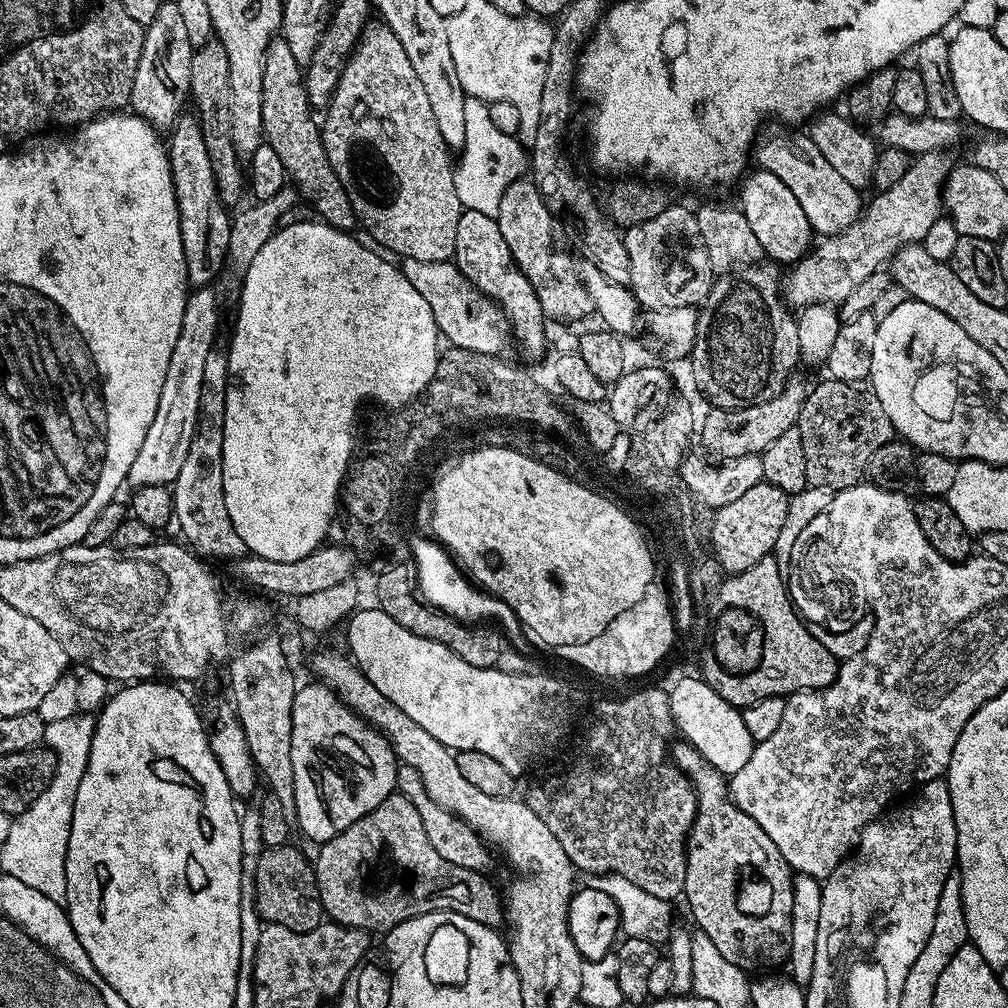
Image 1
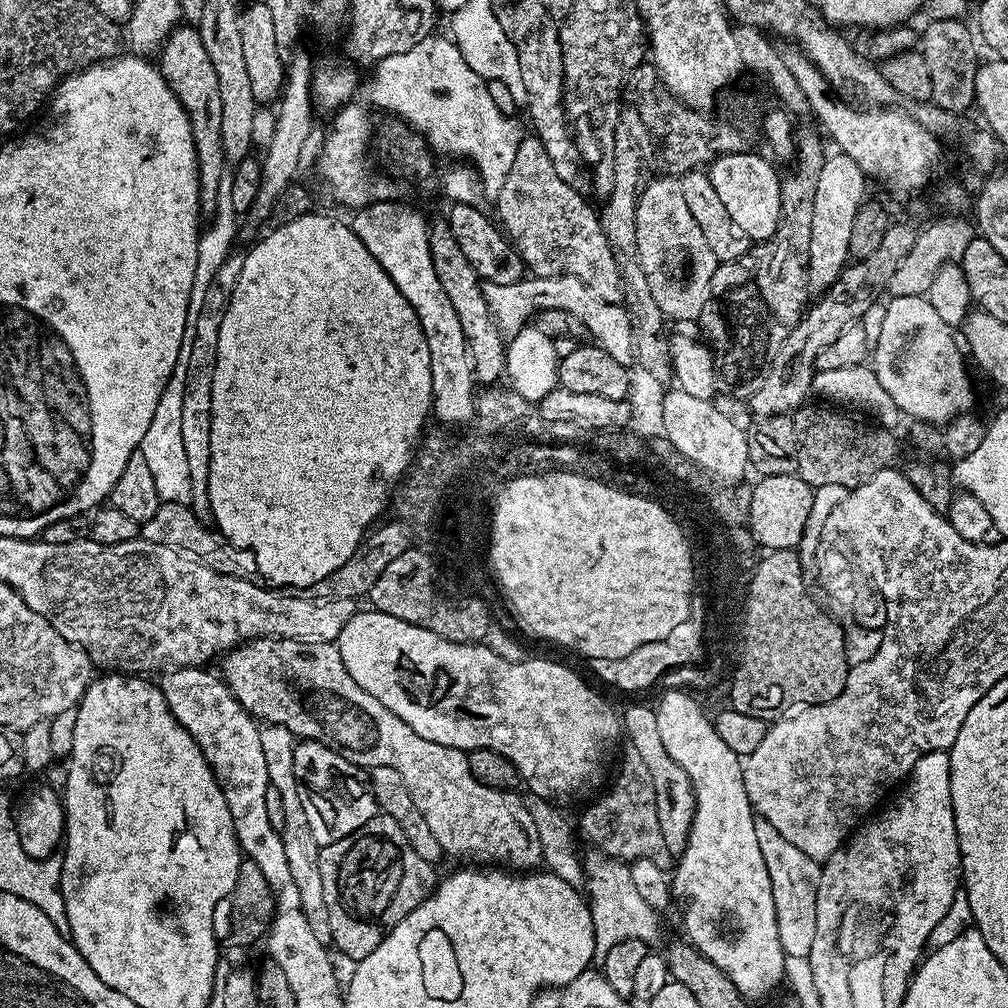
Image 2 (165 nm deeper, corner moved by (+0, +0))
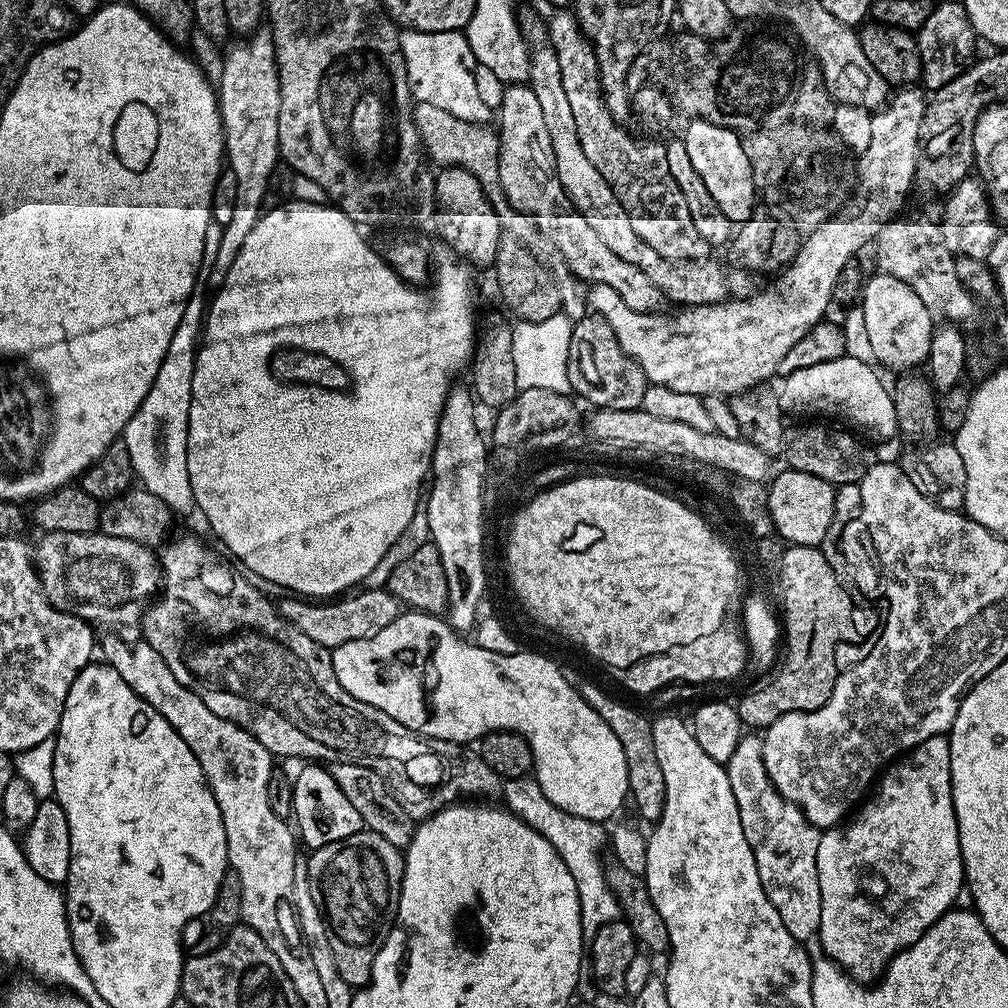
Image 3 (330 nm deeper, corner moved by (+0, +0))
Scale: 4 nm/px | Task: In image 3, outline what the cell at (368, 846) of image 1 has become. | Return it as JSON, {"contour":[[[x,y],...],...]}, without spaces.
{"contour":[[[362,830],[350,838],[315,849],[309,856],[312,857],[307,857],[306,863],[310,895],[328,927],[338,974],[346,978],[353,990],[359,990],[371,980],[374,958],[396,919],[404,877],[404,852],[386,842],[386,838]]]}

